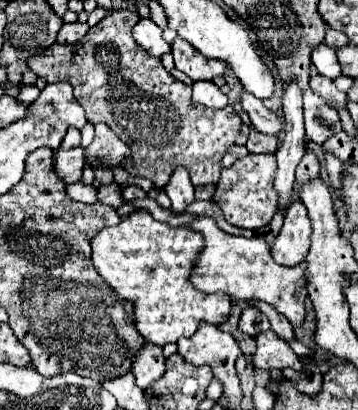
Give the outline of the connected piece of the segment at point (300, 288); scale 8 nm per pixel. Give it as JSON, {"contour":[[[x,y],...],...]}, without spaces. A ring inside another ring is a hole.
{"contour":[[[197,216],[197,220],[187,226],[201,232],[205,238],[205,250],[199,254],[191,276],[197,290],[223,292],[247,304],[267,302],[277,312],[287,316],[293,328],[299,328],[305,322],[305,262],[297,264],[295,268],[281,266],[273,260],[271,248],[265,240],[247,240],[243,236],[225,234],[217,228],[213,218]]]}

